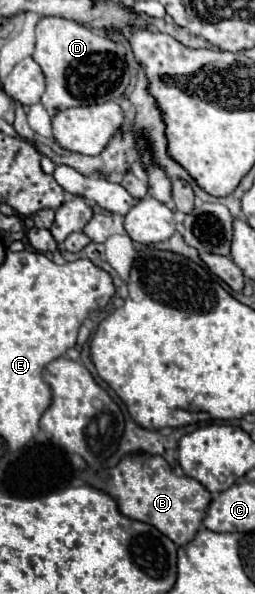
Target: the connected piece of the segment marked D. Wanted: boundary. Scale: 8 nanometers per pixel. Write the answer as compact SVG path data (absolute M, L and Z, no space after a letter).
M43 16L37 22L35 32L37 44L33 60L41 66L47 84L41 104L51 116L65 108L101 104L123 96L129 86L129 74L125 72L125 56L119 54L115 40L99 30L59 16Z

